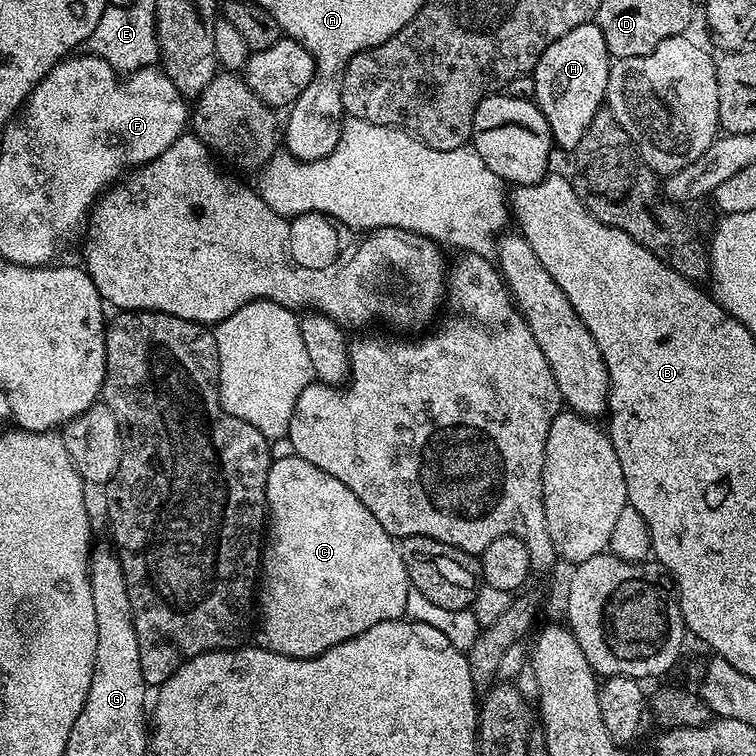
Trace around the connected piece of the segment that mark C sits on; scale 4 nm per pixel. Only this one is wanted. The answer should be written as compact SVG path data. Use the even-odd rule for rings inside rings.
M287 454L277 455L270 466L270 474L266 478L266 543L262 548L262 579L258 584L258 636L259 647L270 650L274 654L282 654L299 660L309 660L321 656L326 650L370 630L370 626L378 626L378 622L398 620L407 610L407 594L410 589L406 566L402 562L402 554L397 541L384 529L382 522L362 506L358 494L350 490L350 486L342 486L338 478L326 474L326 470L318 470L318 466L310 466L301 456Z

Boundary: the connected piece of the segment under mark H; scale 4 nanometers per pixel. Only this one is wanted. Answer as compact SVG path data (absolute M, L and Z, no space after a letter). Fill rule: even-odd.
M594 22L574 26L574 30L570 30L570 34L562 34L562 38L558 38L558 42L546 46L546 50L540 56L531 75L536 87L534 103L540 107L550 126L552 143L557 149L575 150L578 142L582 142L582 136L589 129L590 122L594 122L596 115L605 107L612 62L613 57L608 54L606 38L602 38L602 30Z

